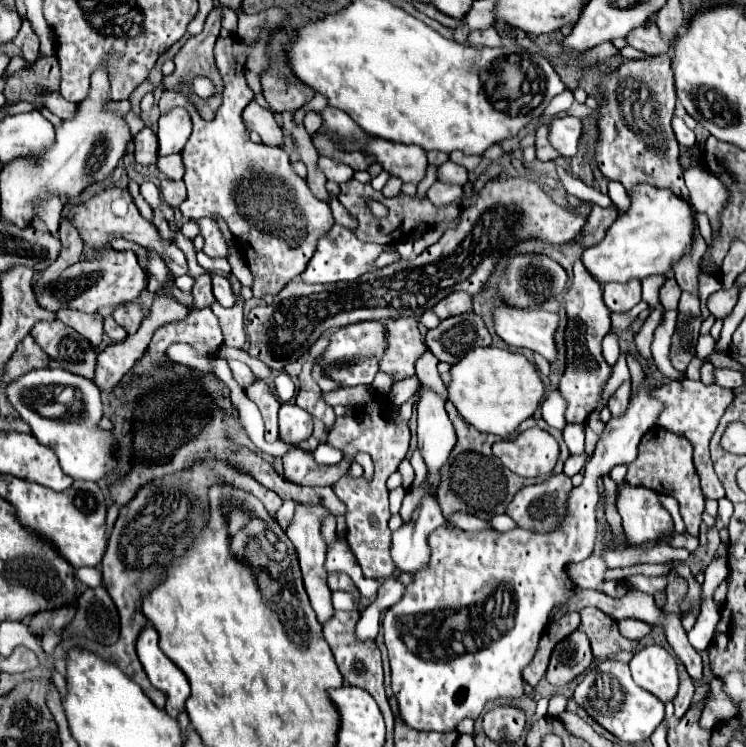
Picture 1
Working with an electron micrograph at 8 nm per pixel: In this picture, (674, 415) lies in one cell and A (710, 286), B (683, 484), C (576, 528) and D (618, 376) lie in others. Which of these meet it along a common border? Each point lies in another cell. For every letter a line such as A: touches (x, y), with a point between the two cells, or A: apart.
A: apart
B: touches (692, 454)
C: touches (662, 401)
D: apart

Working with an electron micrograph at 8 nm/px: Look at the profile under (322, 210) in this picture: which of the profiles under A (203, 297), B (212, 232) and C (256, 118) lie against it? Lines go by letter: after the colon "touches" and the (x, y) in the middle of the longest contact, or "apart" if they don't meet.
A: apart
B: touches (205, 217)
C: touches (242, 116)

